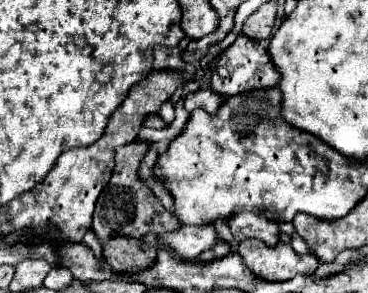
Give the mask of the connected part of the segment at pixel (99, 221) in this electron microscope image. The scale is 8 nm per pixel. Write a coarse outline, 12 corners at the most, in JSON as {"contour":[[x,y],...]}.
{"contour":[[146,142],[116,150],[96,202],[98,240],[166,234],[180,222],[138,178]]}

